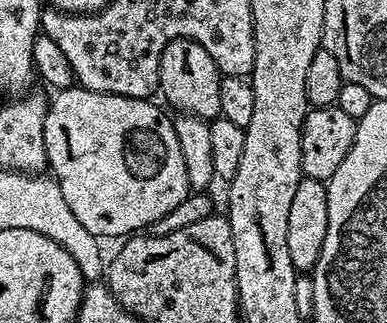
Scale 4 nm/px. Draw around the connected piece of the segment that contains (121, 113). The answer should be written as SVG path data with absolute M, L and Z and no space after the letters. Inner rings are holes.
M74 87L71 89L62 89L52 94L49 101L49 110L45 116L45 122L43 123L43 143L45 144L45 159L48 168L51 170L52 176L55 178L57 185L63 191L63 199L67 199L67 207L71 207L72 213L75 215L75 219L79 219L79 223L83 223L83 227L87 227L87 231L91 231L91 235L95 235L98 239L106 239L105 237L121 237L120 239L128 238L130 235L136 234L138 231L145 231L150 228L157 220L162 219L168 212L175 210L175 207L183 203L186 196L191 192L189 184L187 183L187 167L183 167L183 154L179 151L179 139L175 139L175 127L173 126L170 114L165 114L166 110L162 108L160 104L152 105L152 100L143 97L124 97L123 95L111 95L110 93L92 93L89 89L82 89L80 87Z

